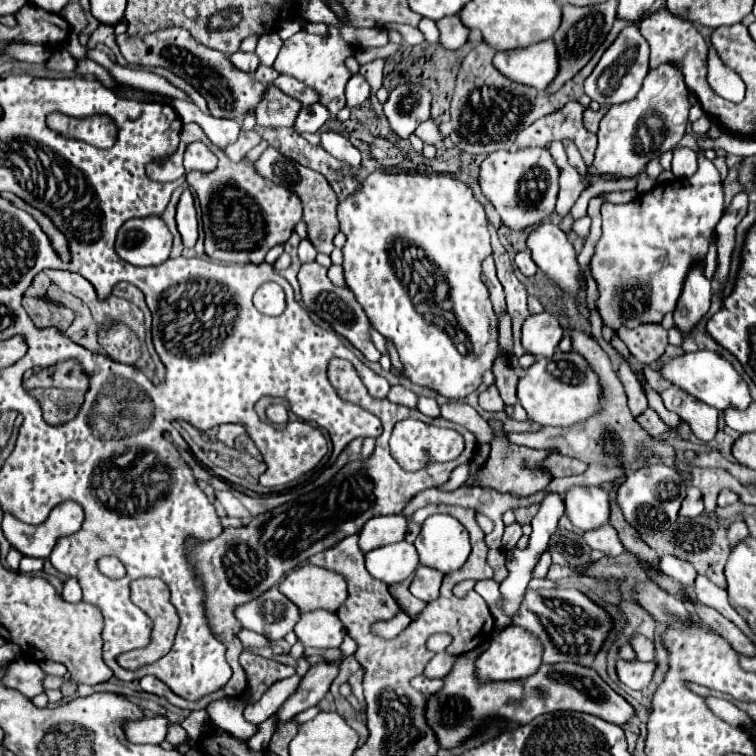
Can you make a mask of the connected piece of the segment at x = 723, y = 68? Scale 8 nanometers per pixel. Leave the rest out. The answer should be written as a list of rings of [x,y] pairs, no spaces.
[[[711,45],[708,50],[707,69],[709,69],[709,75],[707,75],[707,81],[711,85],[711,89],[721,95],[723,99],[729,99],[729,101],[743,101],[745,97],[745,83],[741,81],[741,77],[729,69],[717,55],[716,50]]]

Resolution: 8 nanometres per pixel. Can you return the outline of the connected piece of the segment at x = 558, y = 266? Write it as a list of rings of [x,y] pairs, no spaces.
[[[541,223],[527,237],[527,247],[537,267],[569,295],[577,295],[579,263],[567,235],[553,223]]]

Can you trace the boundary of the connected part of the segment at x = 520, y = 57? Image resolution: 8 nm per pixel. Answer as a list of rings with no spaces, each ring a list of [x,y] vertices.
[[[545,39],[525,49],[501,51],[495,55],[495,67],[517,83],[545,89],[559,73],[557,45],[553,39]]]

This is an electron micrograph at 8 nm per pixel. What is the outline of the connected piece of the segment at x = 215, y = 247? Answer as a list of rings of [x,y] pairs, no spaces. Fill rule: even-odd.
[[[195,123],[183,125],[181,141],[201,141],[219,157],[215,171],[189,173],[189,185],[195,189],[203,211],[205,253],[211,259],[227,263],[263,263],[271,247],[289,241],[293,227],[303,217],[301,199],[291,189],[277,185],[271,179],[263,179],[249,159],[231,161]]]

